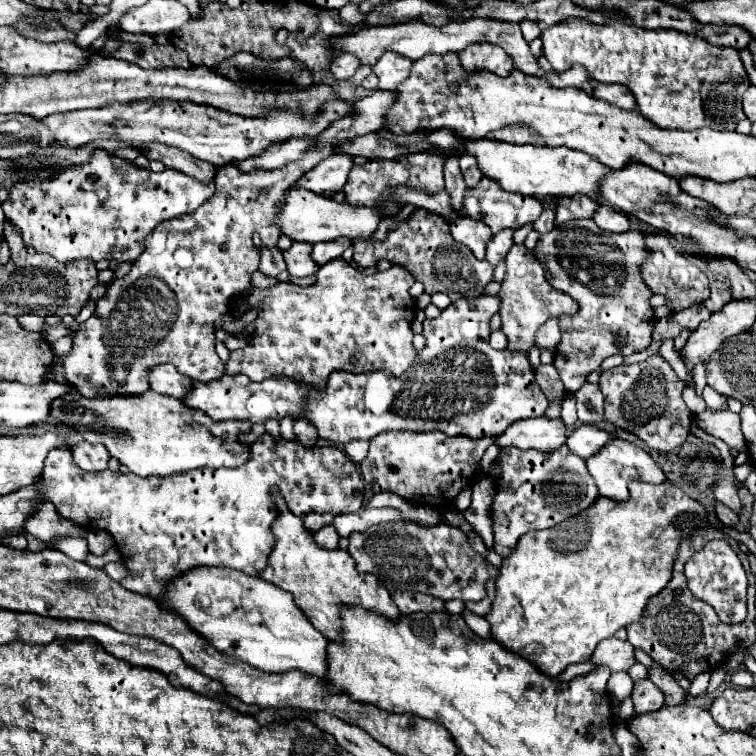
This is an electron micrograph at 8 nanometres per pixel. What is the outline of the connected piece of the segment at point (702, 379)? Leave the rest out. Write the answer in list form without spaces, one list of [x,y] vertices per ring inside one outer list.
[[[702,364],[695,366],[693,369],[693,375],[696,384],[696,388],[695,388],[696,394],[699,397],[701,397],[703,388],[705,388],[705,386],[707,385],[705,366],[703,366]]]

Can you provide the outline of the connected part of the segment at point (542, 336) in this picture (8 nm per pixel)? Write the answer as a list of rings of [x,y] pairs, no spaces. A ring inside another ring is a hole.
[[[551,318],[536,333],[535,345],[553,350],[558,345],[560,338],[559,320],[558,318]]]

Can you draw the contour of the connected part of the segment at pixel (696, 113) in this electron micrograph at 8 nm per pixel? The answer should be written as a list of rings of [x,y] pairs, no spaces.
[[[571,18],[563,24],[555,24],[541,34],[543,40],[543,56],[551,62],[555,72],[565,72],[573,68],[573,64],[581,64],[595,82],[613,84],[619,82],[631,90],[637,102],[637,110],[653,120],[663,129],[681,128],[695,130],[709,126],[713,130],[729,130],[733,132],[741,120],[745,120],[745,112],[741,108],[741,94],[749,86],[747,72],[735,48],[719,48],[705,42],[697,34],[685,34],[677,30],[645,30],[635,24],[625,22],[609,22],[597,26],[593,22]]]

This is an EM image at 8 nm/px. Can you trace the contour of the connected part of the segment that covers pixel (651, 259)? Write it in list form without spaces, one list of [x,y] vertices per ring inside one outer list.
[[[663,234],[645,236],[647,260],[641,264],[641,278],[653,294],[661,294],[669,300],[667,306],[673,312],[679,312],[693,304],[701,304],[709,298],[709,280],[707,280],[705,272],[701,272],[695,264],[691,266],[691,270],[683,270],[681,254],[677,256],[677,266],[675,266],[675,250],[671,250],[671,248],[673,248],[673,240],[669,236],[663,236]]]

